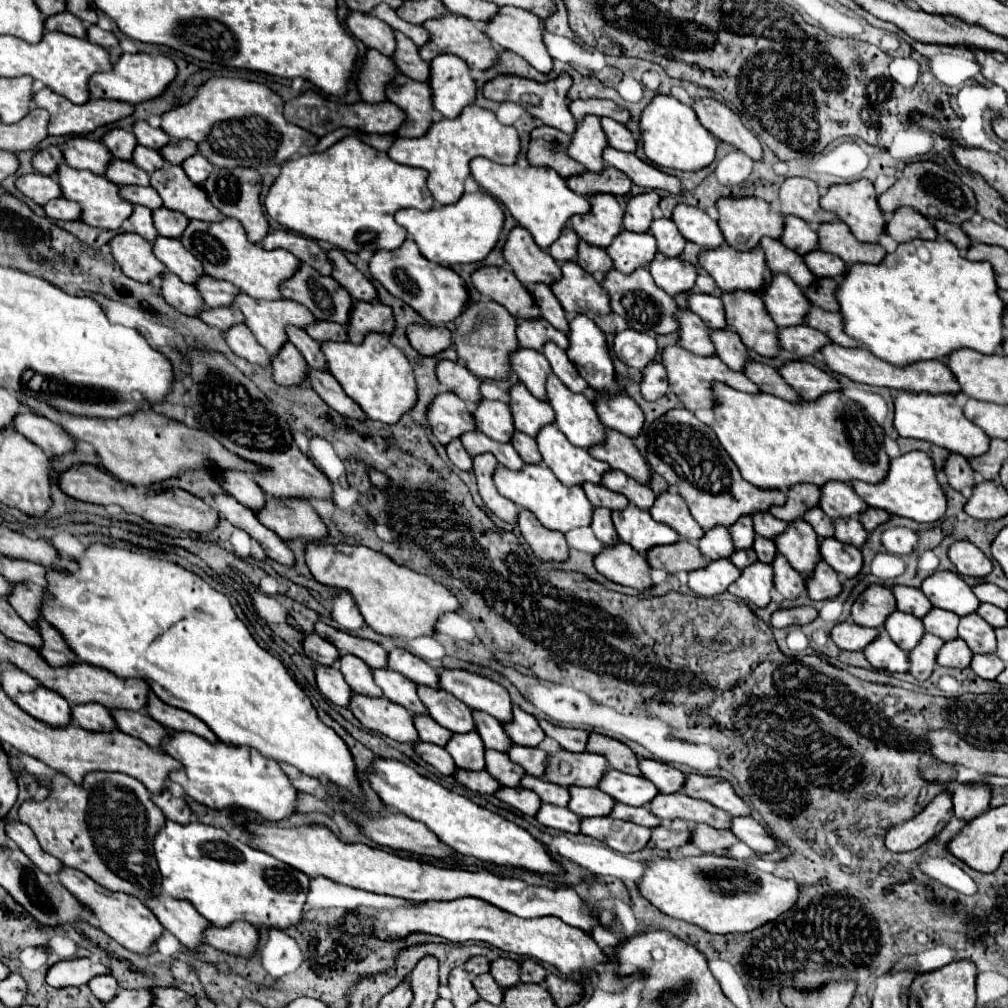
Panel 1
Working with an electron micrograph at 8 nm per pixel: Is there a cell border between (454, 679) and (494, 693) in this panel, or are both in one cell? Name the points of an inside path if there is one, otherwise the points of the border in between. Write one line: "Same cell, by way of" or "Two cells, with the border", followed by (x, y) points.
Same cell, by way of (476, 682)

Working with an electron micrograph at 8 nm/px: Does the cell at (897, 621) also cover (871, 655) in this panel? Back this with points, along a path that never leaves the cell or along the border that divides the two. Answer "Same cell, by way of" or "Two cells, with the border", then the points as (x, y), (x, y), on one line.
Two cells, with the border (884, 625), (890, 638), (902, 650), (908, 653)

